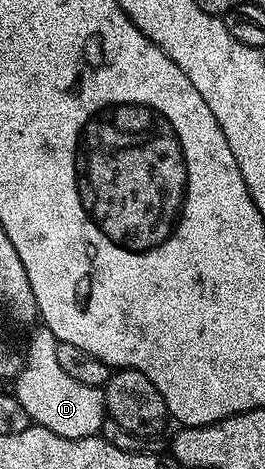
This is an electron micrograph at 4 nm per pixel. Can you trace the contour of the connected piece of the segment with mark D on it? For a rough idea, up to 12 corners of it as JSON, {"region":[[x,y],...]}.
{"region":[[34,327],[21,371],[28,419],[62,438],[94,438],[103,390],[73,380],[57,339]]}

